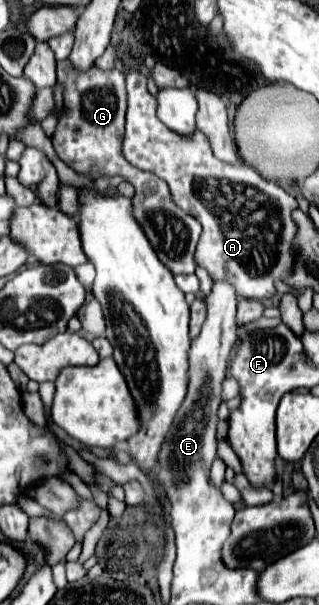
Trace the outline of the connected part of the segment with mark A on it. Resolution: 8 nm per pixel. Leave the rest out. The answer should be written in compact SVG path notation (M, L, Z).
M130 73L126 75L126 91L128 91L128 113L126 113L126 135L124 135L124 157L138 169L142 171L150 171L154 173L156 177L164 179L170 187L170 193L174 197L174 203L182 209L186 209L192 217L196 217L200 223L202 223L202 235L200 235L200 241L198 241L198 247L196 247L196 263L206 267L208 273L212 275L212 279L228 279L234 287L236 287L236 293L238 297L244 297L244 299L268 299L276 293L274 289L274 281L276 279L284 279L286 277L286 269L290 269L290 241L294 239L294 221L290 217L290 211L294 209L296 205L296 199L292 195L288 195L282 187L278 187L276 183L272 181L266 181L262 179L252 167L246 167L246 165L226 165L222 161L218 161L214 155L212 155L212 149L206 141L206 137L202 137L202 133L198 131L194 137L190 137L190 141L186 141L184 137L178 137L176 133L170 133L170 129L166 129L166 125L162 125L162 121L156 117L156 99L148 93L146 89L146 79L144 77L138 77L138 73Z

